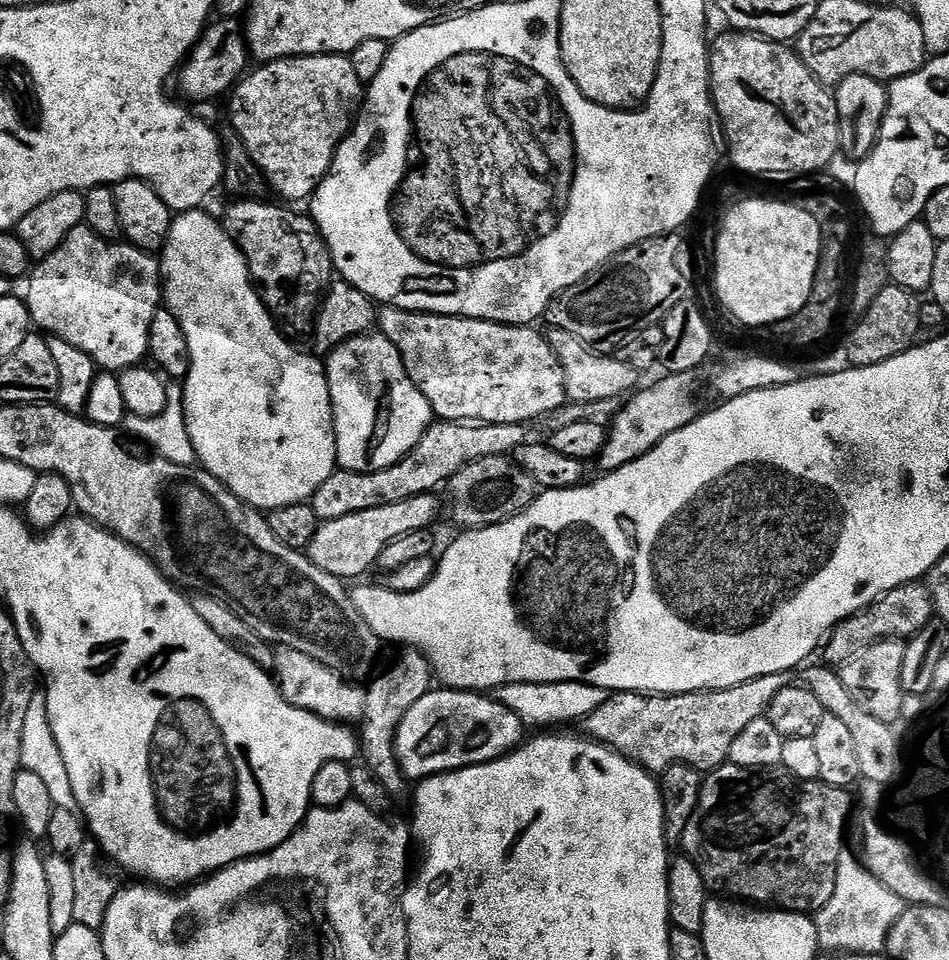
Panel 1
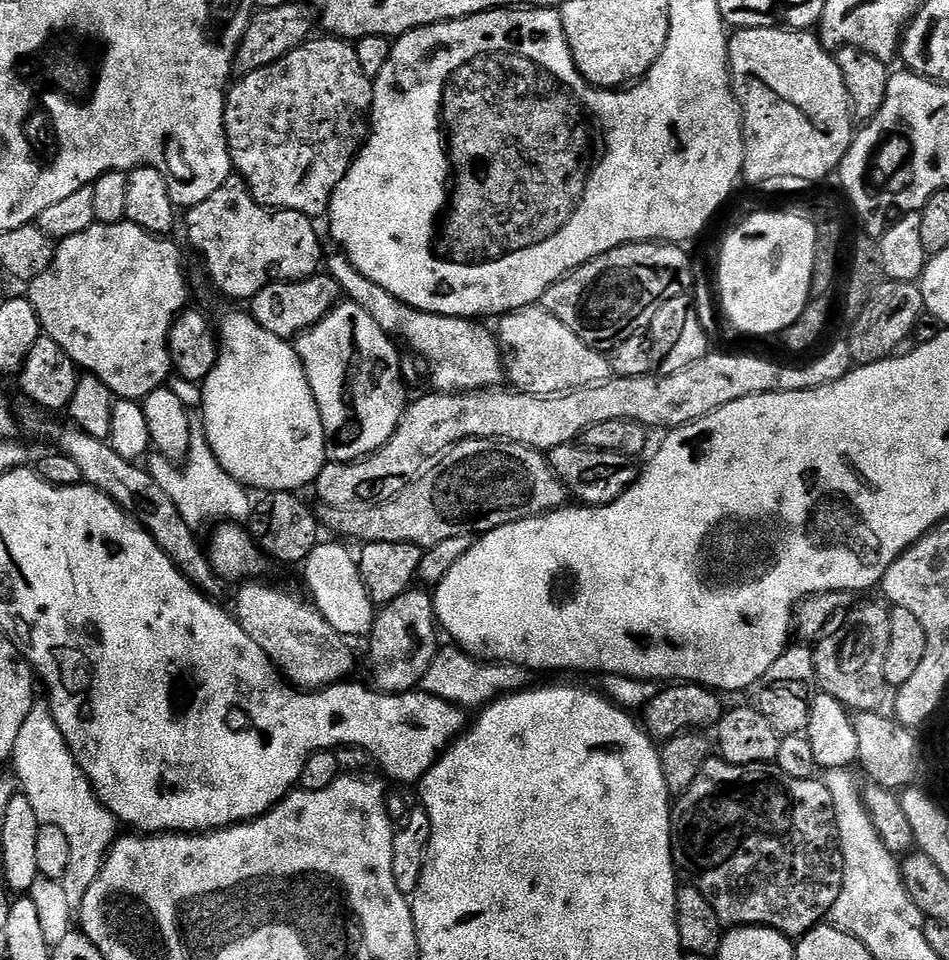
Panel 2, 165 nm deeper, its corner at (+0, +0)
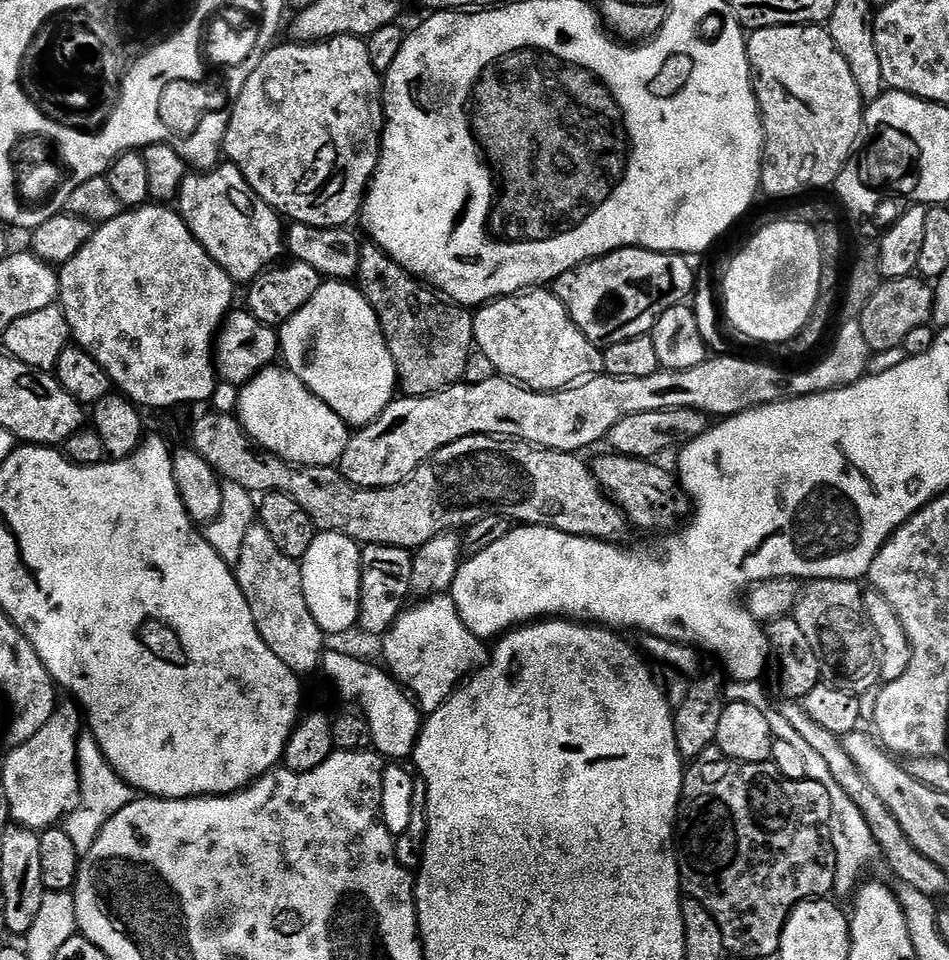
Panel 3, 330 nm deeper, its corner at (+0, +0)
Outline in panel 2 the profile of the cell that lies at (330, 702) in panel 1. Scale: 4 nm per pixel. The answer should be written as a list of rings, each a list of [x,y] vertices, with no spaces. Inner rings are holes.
[[[248,582],[241,587],[244,589],[236,596],[234,615],[242,630],[272,659],[276,671],[289,685],[300,690],[319,690],[347,681],[356,664],[348,645],[351,643],[339,636],[311,603],[303,604],[298,597],[280,588],[267,588],[260,583],[264,582]]]

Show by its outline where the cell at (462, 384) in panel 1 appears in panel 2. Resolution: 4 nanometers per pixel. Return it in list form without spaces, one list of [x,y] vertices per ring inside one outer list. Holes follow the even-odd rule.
[[[336,250],[332,257],[326,260],[327,275],[334,278],[334,282],[338,282],[341,293],[351,303],[362,306],[362,310],[366,310],[366,314],[370,314],[370,318],[374,318],[374,322],[378,322],[378,326],[382,326],[382,330],[391,334],[397,341],[405,340],[408,348],[412,352],[417,352],[422,359],[428,363],[428,376],[432,379],[432,384],[437,393],[440,394],[459,394],[461,392],[478,392],[481,390],[492,390],[497,387],[499,380],[505,379],[504,362],[497,337],[488,328],[483,328],[483,323],[477,322],[472,318],[462,316],[439,316],[433,312],[423,312],[417,308],[411,308],[410,305],[402,303],[398,298],[394,298],[394,294],[390,294],[386,290],[382,290],[382,286],[378,286],[378,282],[370,282],[370,278],[366,278],[366,274],[362,274],[354,267],[343,251]]]

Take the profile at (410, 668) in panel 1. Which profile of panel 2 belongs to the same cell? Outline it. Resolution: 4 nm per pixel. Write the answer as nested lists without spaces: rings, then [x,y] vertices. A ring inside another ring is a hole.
[[[413,586],[394,598],[394,602],[383,605],[375,613],[372,631],[366,640],[368,664],[372,667],[371,683],[379,691],[393,694],[419,689],[424,683],[426,670],[430,670],[430,662],[434,662],[438,651],[436,632],[438,633],[438,621],[431,591]]]

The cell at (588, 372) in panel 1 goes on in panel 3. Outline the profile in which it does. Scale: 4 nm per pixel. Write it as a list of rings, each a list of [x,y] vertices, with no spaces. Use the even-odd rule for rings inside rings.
[[[524,290],[519,294],[497,296],[475,309],[476,317],[471,317],[472,339],[480,352],[497,368],[501,377],[524,385],[534,392],[559,392],[577,382],[583,381],[593,371],[593,345],[576,329],[576,324],[568,317],[568,311],[560,305],[559,299],[551,291]]]

